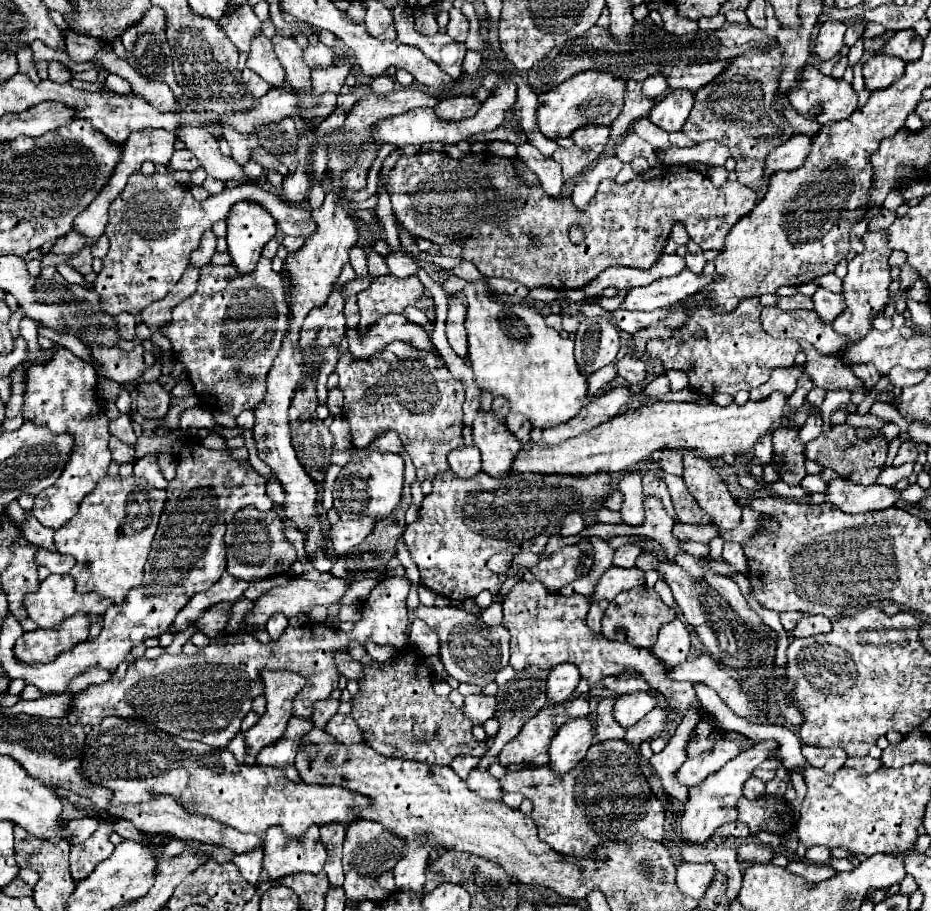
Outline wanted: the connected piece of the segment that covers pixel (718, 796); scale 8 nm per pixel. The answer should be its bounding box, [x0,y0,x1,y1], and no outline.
[681,740,779,844]

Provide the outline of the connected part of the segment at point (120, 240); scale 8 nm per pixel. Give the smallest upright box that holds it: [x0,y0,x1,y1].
[93,174,317,316]

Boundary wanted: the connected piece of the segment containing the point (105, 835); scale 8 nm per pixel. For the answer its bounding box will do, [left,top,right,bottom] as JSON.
[69,820,113,882]

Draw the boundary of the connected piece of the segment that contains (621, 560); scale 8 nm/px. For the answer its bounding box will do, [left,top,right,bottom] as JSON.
[613,544,641,568]

